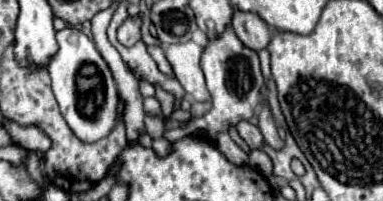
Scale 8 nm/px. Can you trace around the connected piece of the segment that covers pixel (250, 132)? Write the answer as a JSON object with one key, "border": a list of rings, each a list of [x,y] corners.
{"border":[[[240,121],[238,125],[236,125],[236,129],[238,129],[238,133],[240,133],[240,137],[252,147],[252,149],[260,149],[262,147],[262,143],[264,143],[264,139],[262,139],[262,133],[260,133],[260,129],[256,127],[256,125],[252,125],[250,121]]]}

